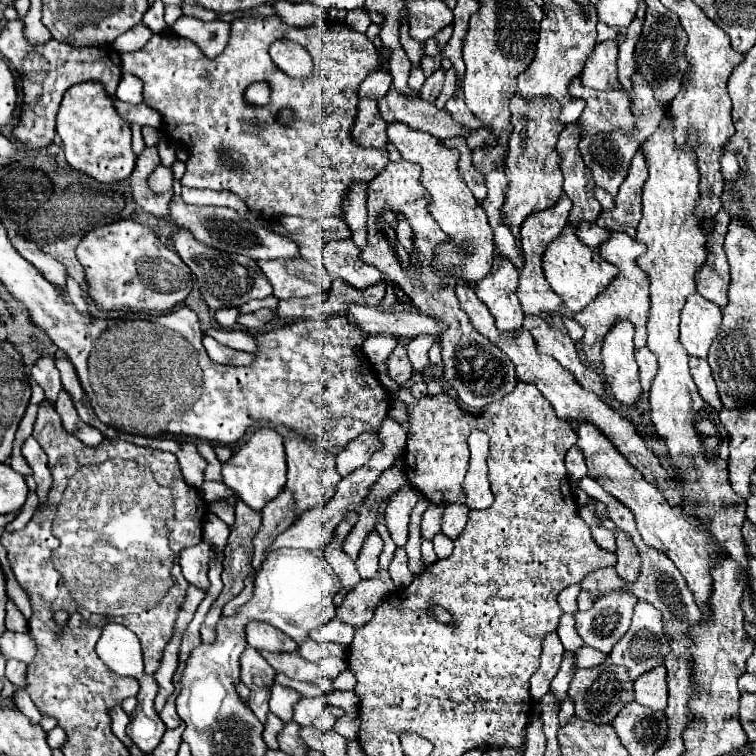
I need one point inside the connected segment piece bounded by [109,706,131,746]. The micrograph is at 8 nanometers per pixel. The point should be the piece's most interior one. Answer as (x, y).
(119, 719)

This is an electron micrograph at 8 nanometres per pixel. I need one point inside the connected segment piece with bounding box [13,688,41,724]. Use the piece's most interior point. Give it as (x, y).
(22, 699)

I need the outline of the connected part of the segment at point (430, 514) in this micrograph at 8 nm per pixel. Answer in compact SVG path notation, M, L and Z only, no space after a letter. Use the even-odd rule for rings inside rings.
M431 504L425 510L423 522L421 522L421 532L423 532L425 540L433 540L433 536L437 536L441 532L443 510L445 510L445 504Z

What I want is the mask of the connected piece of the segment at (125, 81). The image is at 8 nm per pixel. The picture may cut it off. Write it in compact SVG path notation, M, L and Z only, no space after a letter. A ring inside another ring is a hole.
M125 74L117 86L117 98L129 104L141 104L143 102L143 82L135 78L133 74Z

